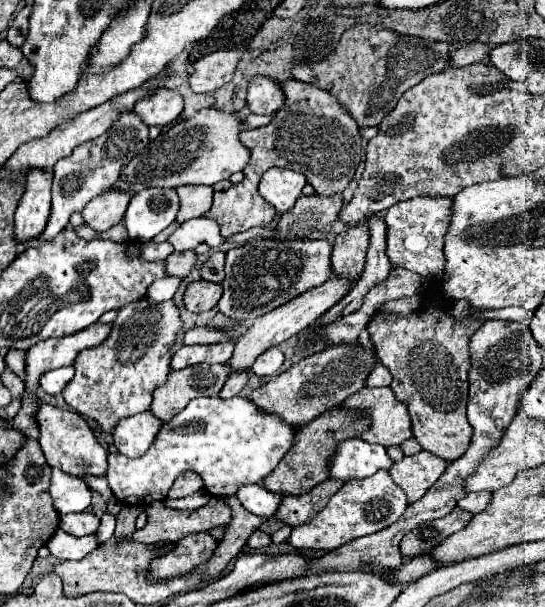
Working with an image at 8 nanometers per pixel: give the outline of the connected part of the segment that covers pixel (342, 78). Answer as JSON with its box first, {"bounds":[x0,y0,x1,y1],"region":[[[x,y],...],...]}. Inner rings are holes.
{"bounds":[292,24,450,128],"region":[[[356,24],[342,34],[336,50],[328,58],[296,64],[292,68],[292,78],[328,90],[350,110],[360,128],[368,128],[378,126],[408,88],[424,80],[428,74],[446,72],[450,68],[450,56],[450,42],[420,40],[370,24]],[[310,74],[312,80],[318,82],[310,82]]]}

